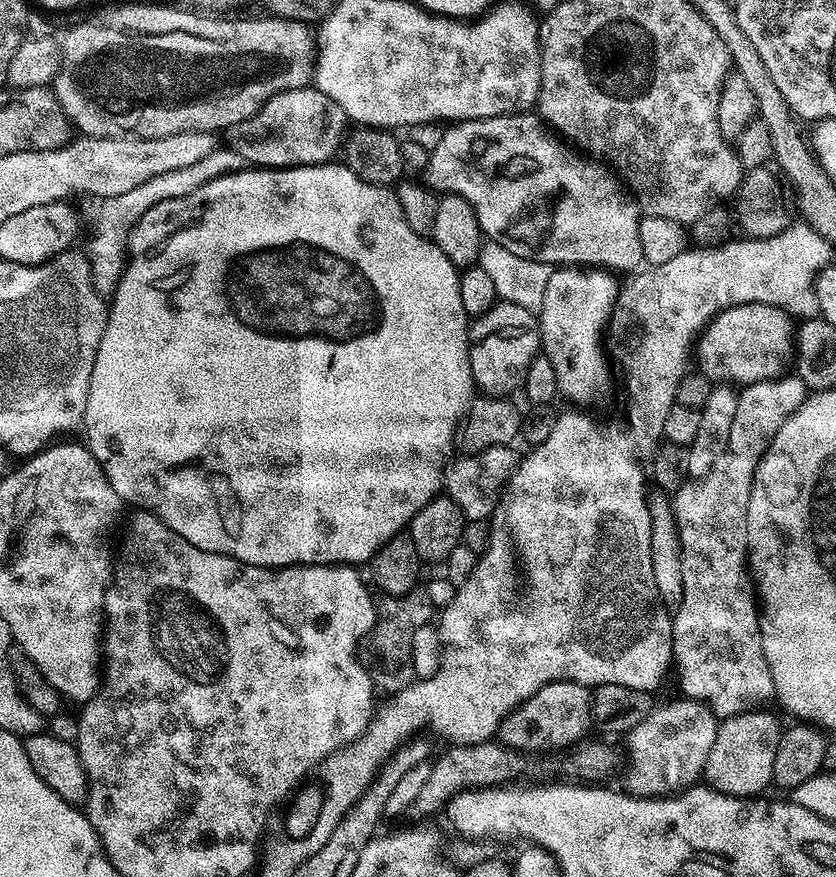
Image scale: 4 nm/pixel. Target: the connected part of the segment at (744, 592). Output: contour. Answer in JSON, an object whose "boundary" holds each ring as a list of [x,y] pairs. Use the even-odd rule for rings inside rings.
{"boundary":[[[785,374],[777,376],[774,380],[763,380],[754,382],[739,389],[740,398],[738,400],[738,414],[734,416],[734,427],[730,430],[730,442],[728,449],[720,455],[718,462],[705,476],[697,476],[685,480],[678,491],[671,497],[670,507],[672,517],[676,520],[676,533],[680,539],[680,553],[682,554],[682,602],[679,608],[675,609],[672,621],[672,655],[674,666],[680,670],[680,684],[684,690],[683,695],[689,700],[699,700],[706,705],[718,718],[726,716],[737,716],[743,712],[754,712],[765,707],[764,704],[769,699],[775,697],[776,687],[774,678],[770,674],[770,666],[766,662],[766,654],[762,650],[762,634],[760,633],[760,612],[758,611],[758,593],[754,587],[754,581],[750,575],[748,566],[748,535],[746,534],[746,506],[750,506],[750,490],[754,482],[754,474],[758,470],[758,462],[768,453],[768,447],[774,442],[774,434],[782,430],[782,426],[802,406],[802,402],[807,400],[810,389],[802,382],[802,378],[795,374]]]}

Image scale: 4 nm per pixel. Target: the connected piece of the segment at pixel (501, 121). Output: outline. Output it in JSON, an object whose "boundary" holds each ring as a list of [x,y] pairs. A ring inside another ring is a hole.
{"boundary":[[[516,113],[508,116],[495,116],[492,119],[466,120],[453,123],[443,131],[440,142],[429,153],[428,168],[422,176],[433,192],[466,198],[466,202],[470,202],[470,206],[474,206],[474,214],[478,214],[481,233],[488,240],[506,246],[506,250],[510,250],[510,254],[518,254],[518,258],[530,258],[534,262],[542,262],[553,266],[583,266],[588,270],[607,270],[612,274],[621,274],[620,272],[632,274],[644,264],[642,242],[638,242],[638,226],[642,219],[642,213],[640,205],[634,199],[632,193],[603,163],[572,149],[535,113]]]}

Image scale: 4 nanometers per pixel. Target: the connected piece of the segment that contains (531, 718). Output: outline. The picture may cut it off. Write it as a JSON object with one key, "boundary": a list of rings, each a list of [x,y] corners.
{"boundary":[[[553,680],[522,702],[500,724],[499,743],[526,752],[568,748],[589,735],[592,723],[592,694],[573,680]]]}

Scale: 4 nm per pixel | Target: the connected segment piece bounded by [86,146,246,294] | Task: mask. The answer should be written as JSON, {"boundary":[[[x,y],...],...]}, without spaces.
{"boundary":[[[235,147],[217,148],[202,162],[196,162],[194,166],[184,166],[182,170],[170,170],[167,174],[158,174],[158,178],[150,178],[150,182],[142,182],[142,186],[134,186],[126,194],[114,194],[114,198],[100,200],[100,213],[96,216],[96,225],[92,228],[92,237],[88,240],[86,255],[92,267],[93,280],[102,294],[111,294],[116,291],[124,266],[128,259],[128,239],[132,233],[132,227],[158,202],[166,202],[170,198],[182,198],[186,194],[194,194],[206,182],[210,182],[219,176],[226,176],[230,172],[245,171],[246,162],[242,154],[238,154]]]}

